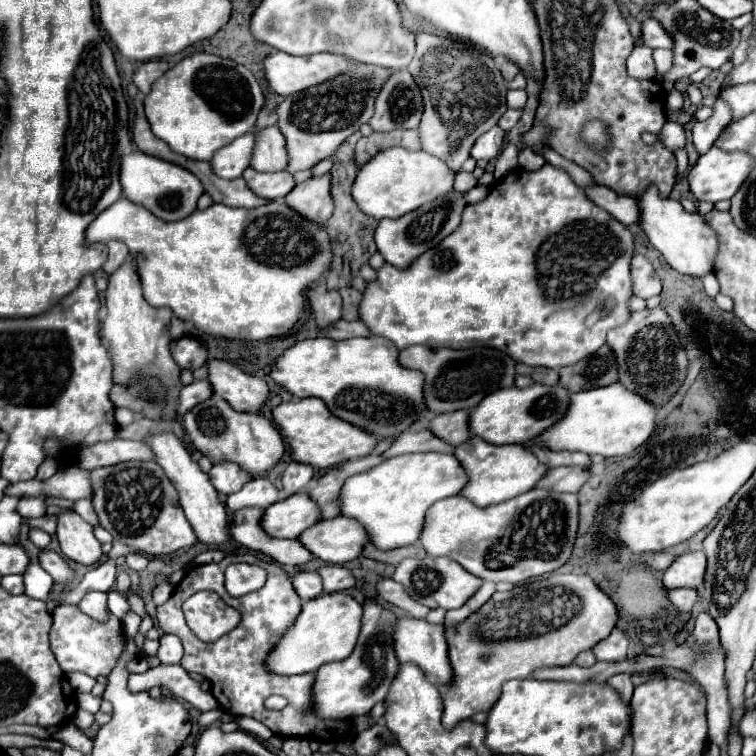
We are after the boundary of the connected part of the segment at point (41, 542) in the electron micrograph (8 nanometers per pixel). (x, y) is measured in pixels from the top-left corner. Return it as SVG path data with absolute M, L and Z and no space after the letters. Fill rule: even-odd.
M31 528L29 530L29 542L33 542L37 548L47 548L49 546L49 542L51 542L51 536L45 530L37 530L37 528Z

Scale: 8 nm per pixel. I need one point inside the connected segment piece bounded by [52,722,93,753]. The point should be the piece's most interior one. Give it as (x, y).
(70, 734)

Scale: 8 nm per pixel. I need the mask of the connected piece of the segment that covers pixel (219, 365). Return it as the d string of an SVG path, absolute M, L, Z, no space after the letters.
M225 360L209 362L209 382L213 392L227 400L237 412L259 412L271 394L263 378L245 374Z

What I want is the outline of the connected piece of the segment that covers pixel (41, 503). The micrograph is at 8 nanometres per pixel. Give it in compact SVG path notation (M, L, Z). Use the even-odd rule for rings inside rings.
M21 498L17 512L25 518L39 518L43 516L47 510L47 504L43 498Z

